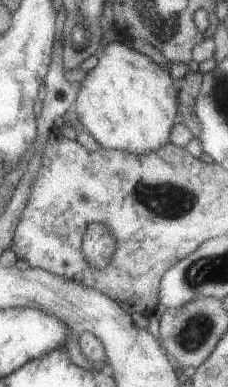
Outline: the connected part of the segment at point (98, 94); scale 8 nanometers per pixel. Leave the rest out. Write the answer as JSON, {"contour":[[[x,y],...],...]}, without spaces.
{"contour":[[[124,38],[123,41],[111,41],[107,46],[104,47],[98,58],[98,63],[89,71],[87,78],[82,82],[82,90],[75,104],[75,112],[77,113],[79,121],[88,129],[98,144],[108,149],[121,149],[140,155],[162,149],[164,146],[172,143],[171,135],[173,134],[173,129],[181,118],[179,115],[180,89],[178,88],[177,80],[171,77],[171,74],[169,74],[167,68],[159,66],[159,64],[157,64],[153,58],[150,58],[145,54],[141,54],[141,52],[137,52],[135,48],[132,48],[131,45],[128,46],[125,44]]]}

